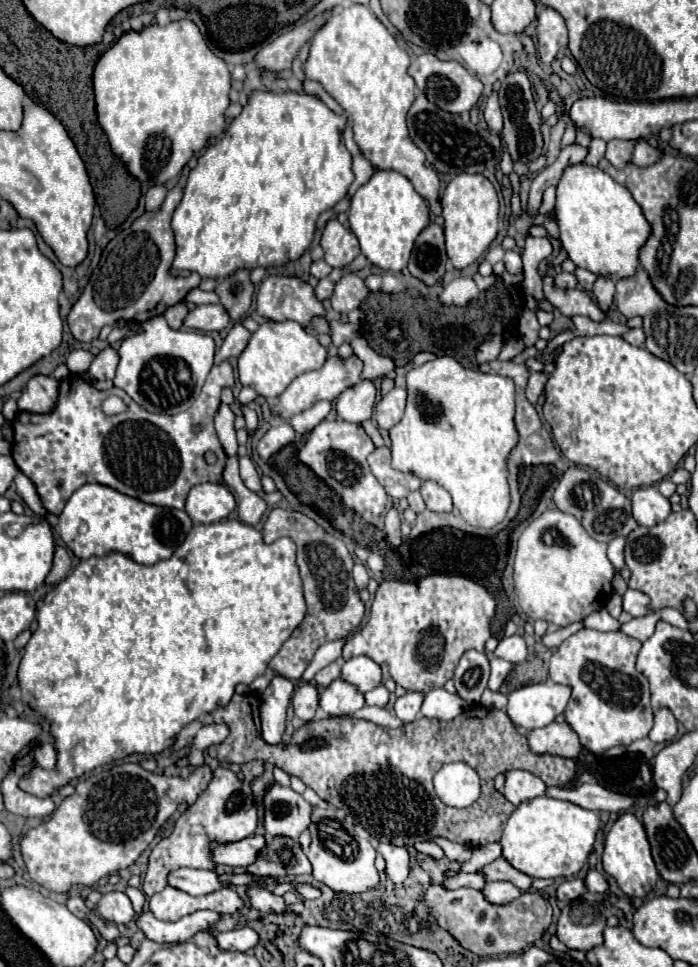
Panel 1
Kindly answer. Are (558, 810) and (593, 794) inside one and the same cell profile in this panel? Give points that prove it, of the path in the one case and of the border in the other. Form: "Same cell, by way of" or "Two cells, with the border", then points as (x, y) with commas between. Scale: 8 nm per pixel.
Two cells, with the border (546, 795), (553, 797), (554, 799), (570, 801), (570, 803), (575, 803), (576, 805), (583, 807), (584, 809), (589, 809), (599, 813)

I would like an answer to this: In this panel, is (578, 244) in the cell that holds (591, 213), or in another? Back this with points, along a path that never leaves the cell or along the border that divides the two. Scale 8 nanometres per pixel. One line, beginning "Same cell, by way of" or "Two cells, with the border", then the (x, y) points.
Same cell, by way of (585, 228)

